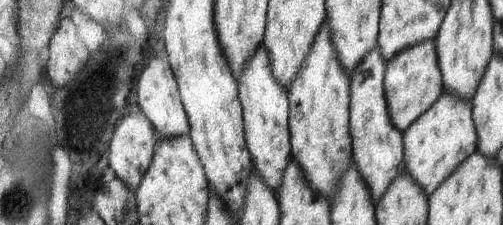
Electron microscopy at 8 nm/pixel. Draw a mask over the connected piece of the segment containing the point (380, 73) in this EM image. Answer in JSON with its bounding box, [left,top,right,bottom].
[350,46,405,208]

